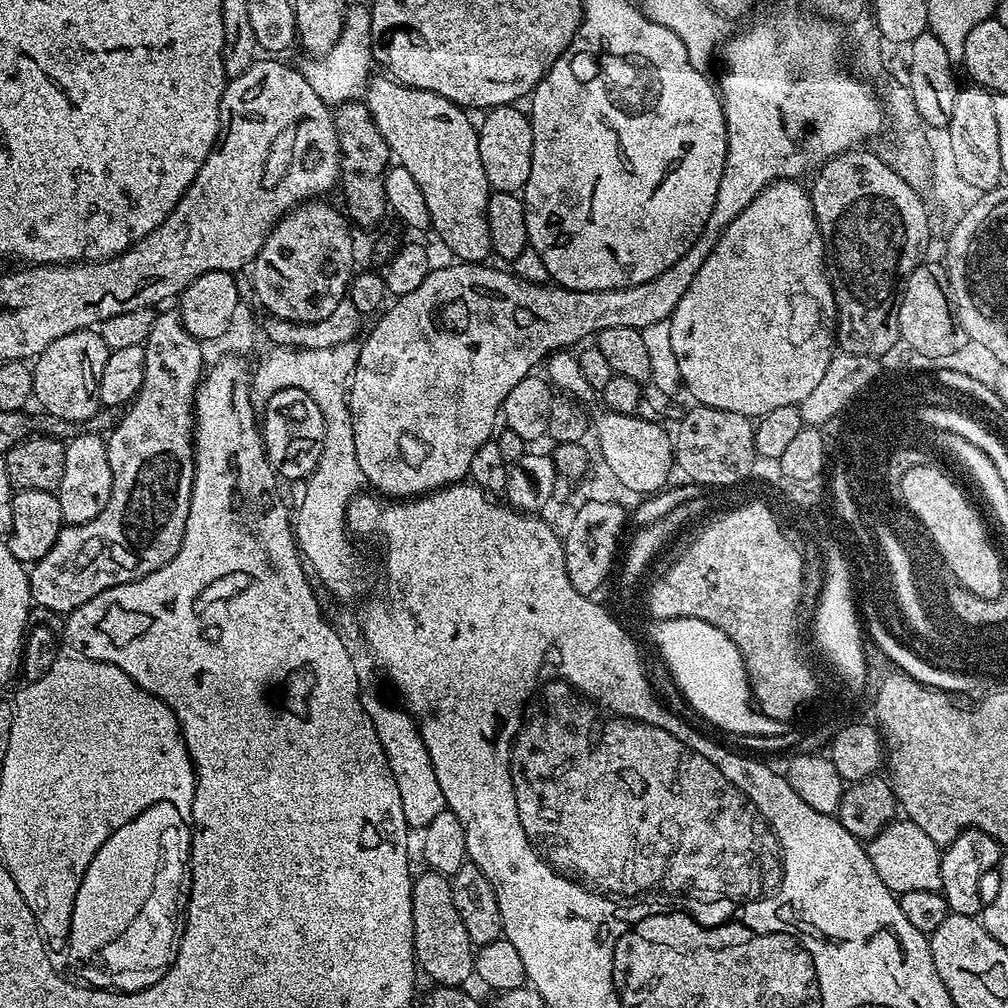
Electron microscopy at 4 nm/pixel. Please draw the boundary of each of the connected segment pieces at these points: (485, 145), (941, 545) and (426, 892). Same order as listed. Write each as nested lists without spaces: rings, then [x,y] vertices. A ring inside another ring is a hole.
[[[503,104],[500,108],[491,109],[484,121],[478,124],[478,154],[482,154],[482,170],[486,170],[488,186],[492,192],[523,193],[526,182],[530,178],[530,162],[534,150],[532,122],[527,111],[519,112],[519,107]]]
[[[923,462],[905,472],[902,478],[903,507],[916,515],[916,520],[928,531],[934,547],[940,551],[947,571],[958,574],[969,590],[984,592],[992,596],[1000,588],[1000,568],[996,568],[996,557],[1000,554],[992,545],[980,516],[968,496],[943,472],[929,462]]]
[[[424,870],[424,873],[417,875],[412,882],[412,913],[414,914],[414,950],[416,951],[416,962],[421,973],[424,972],[433,981],[433,985],[442,988],[459,988],[467,985],[467,980],[470,981],[474,976],[474,945],[470,942],[470,934],[466,934],[466,925],[462,922],[462,918],[458,914],[458,909],[454,906],[454,894],[452,893],[452,882],[451,879],[437,872],[431,870]]]

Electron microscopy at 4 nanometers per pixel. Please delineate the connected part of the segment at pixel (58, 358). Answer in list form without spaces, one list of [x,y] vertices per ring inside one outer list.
[[[83,328],[72,334],[54,338],[42,354],[35,357],[32,369],[32,395],[47,415],[68,420],[74,426],[87,422],[101,411],[98,382],[102,382],[102,370],[106,366],[109,348],[102,342],[99,331]]]

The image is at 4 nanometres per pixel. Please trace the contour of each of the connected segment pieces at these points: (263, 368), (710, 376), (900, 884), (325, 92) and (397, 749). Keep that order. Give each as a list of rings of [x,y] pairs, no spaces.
[[[351,341],[337,345],[336,347],[322,349],[304,349],[292,347],[277,347],[269,345],[264,351],[258,368],[251,375],[251,405],[258,414],[262,414],[268,405],[268,400],[278,390],[288,389],[288,380],[328,380],[328,412],[340,412],[349,410],[347,387],[353,373],[356,371],[357,358],[360,353],[360,344]]]
[[[775,180],[730,226],[720,233],[720,240],[714,246],[714,250],[702,262],[702,266],[696,272],[694,282],[690,282],[690,290],[682,294],[682,302],[672,311],[672,325],[670,326],[670,342],[674,345],[674,358],[678,358],[678,370],[683,387],[693,396],[697,405],[705,408],[717,408],[718,410],[730,410],[749,418],[759,418],[770,410],[778,410],[778,406],[799,405],[814,386],[826,374],[826,366],[830,366],[834,350],[826,344],[826,338],[837,343],[838,337],[832,323],[836,320],[836,296],[832,292],[832,281],[829,273],[824,273],[826,268],[826,245],[824,237],[820,235],[820,227],[816,221],[816,215],[812,209],[812,197],[809,189],[800,185],[796,180]]]
[[[897,818],[886,825],[873,840],[867,841],[868,857],[882,882],[894,893],[910,890],[940,892],[942,866],[940,865],[941,845],[934,842],[919,826],[907,818]]]
[[[356,4],[347,9],[346,23],[338,42],[323,58],[308,58],[302,64],[306,82],[310,82],[314,94],[329,106],[351,104],[359,101],[368,91],[368,82],[374,75],[372,54],[372,13],[367,7]]]
[[[361,691],[360,701],[378,734],[378,742],[382,742],[386,762],[390,762],[390,774],[394,774],[394,782],[398,782],[402,814],[406,814],[409,829],[423,830],[430,826],[430,822],[434,822],[435,816],[446,811],[446,805],[442,786],[438,786],[438,774],[434,774],[430,754],[420,737],[420,729],[403,707],[395,708],[394,705],[387,704],[376,692]]]

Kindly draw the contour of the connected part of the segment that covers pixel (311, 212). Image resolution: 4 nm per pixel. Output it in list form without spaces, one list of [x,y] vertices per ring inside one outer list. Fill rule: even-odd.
[[[313,198],[286,213],[273,226],[272,233],[251,265],[256,296],[264,303],[269,317],[292,323],[322,322],[339,309],[339,303],[348,295],[348,285],[354,275],[353,229],[339,207],[336,209],[324,202]]]

